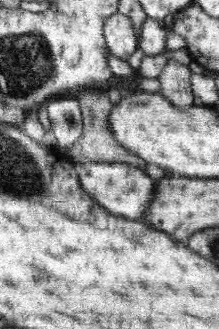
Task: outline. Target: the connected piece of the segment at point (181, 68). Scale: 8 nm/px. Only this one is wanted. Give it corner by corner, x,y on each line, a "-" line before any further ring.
170,59
159,76
160,92
180,109
195,105
193,99
195,94
191,89
191,73
188,67

